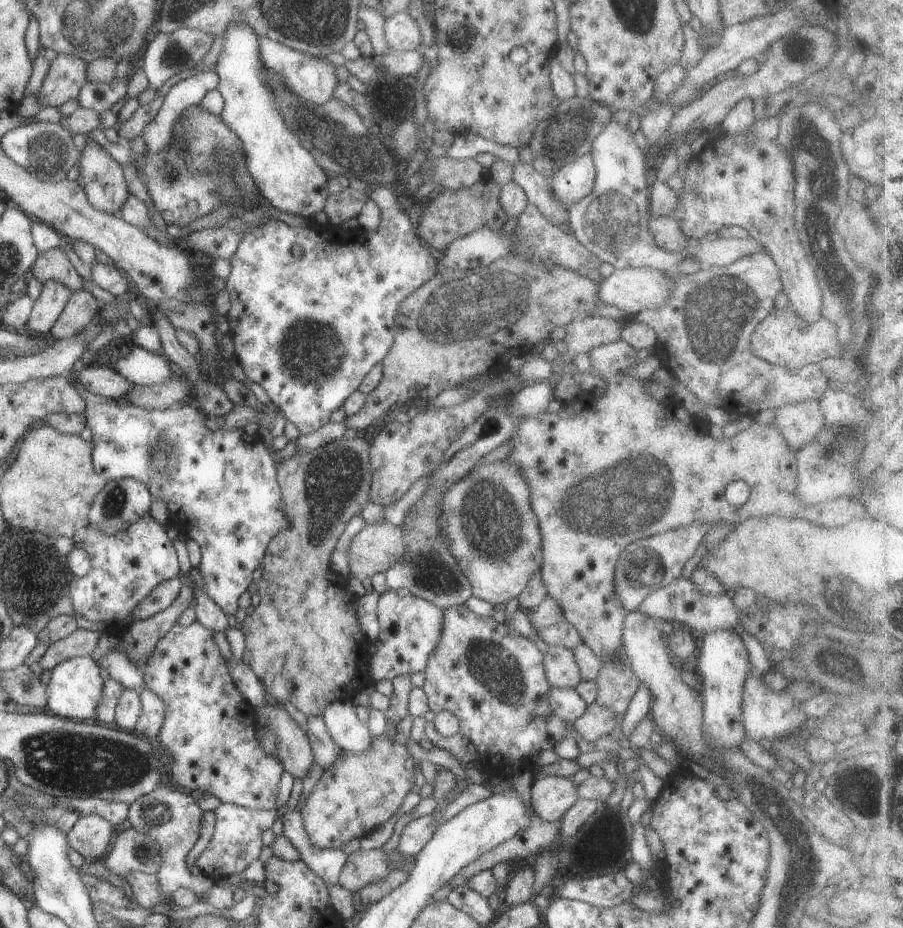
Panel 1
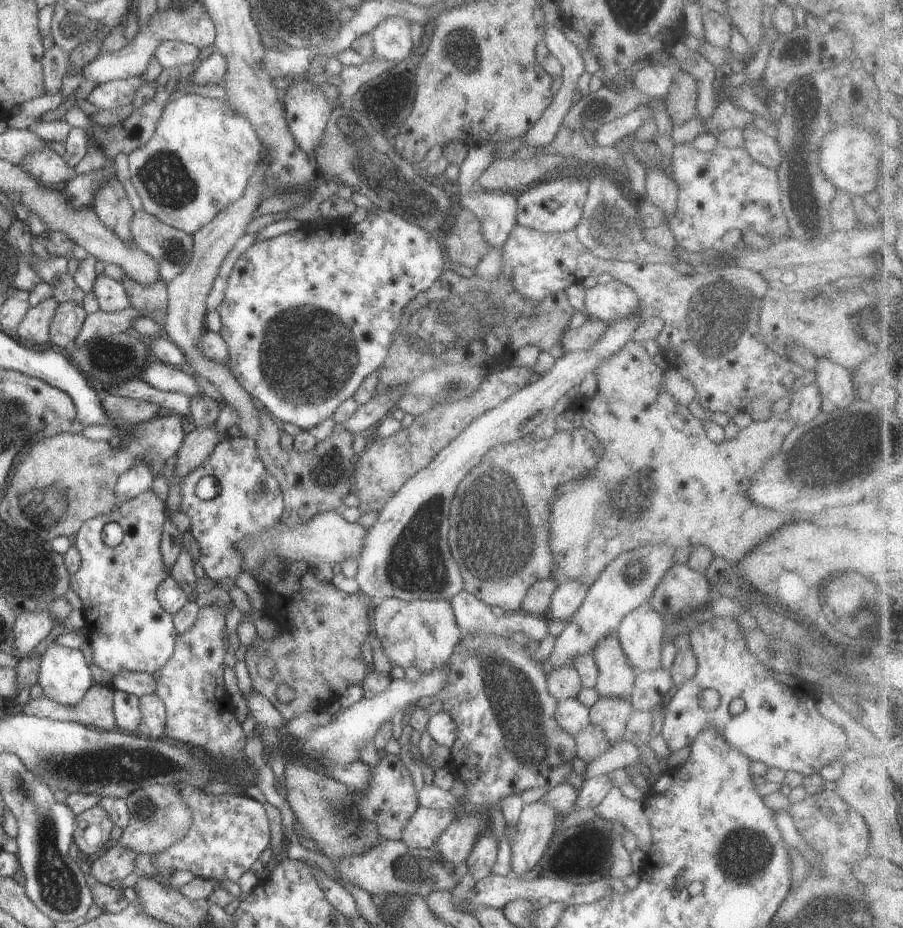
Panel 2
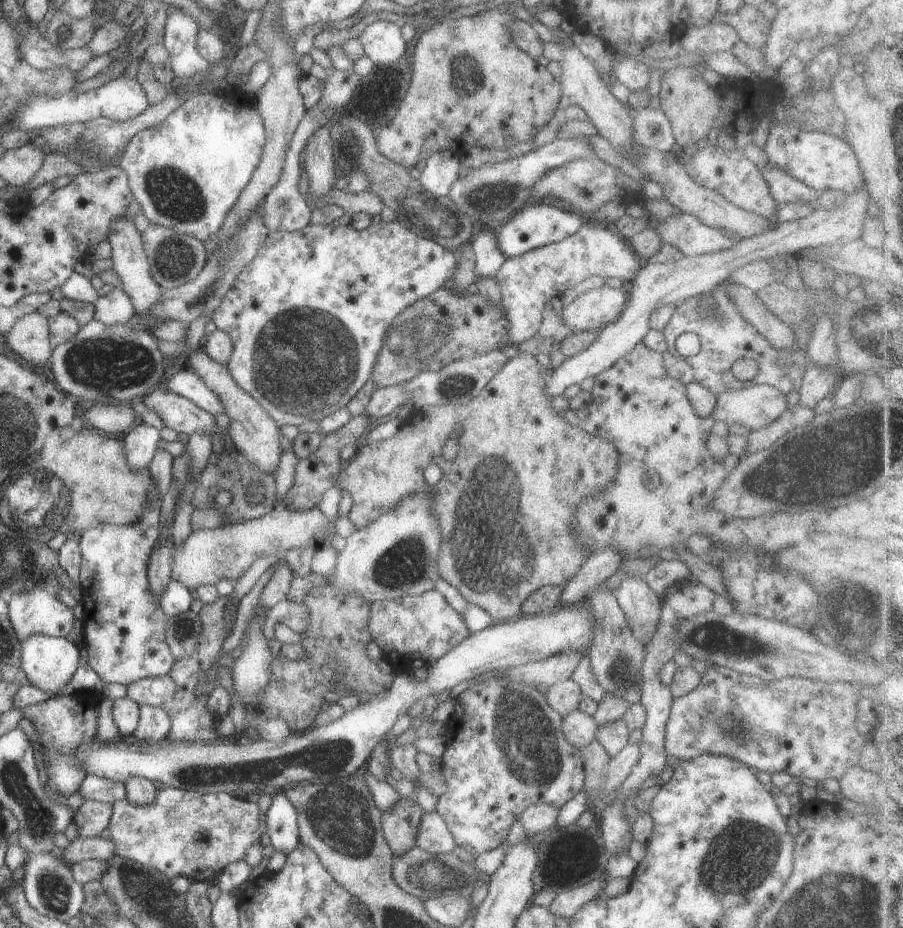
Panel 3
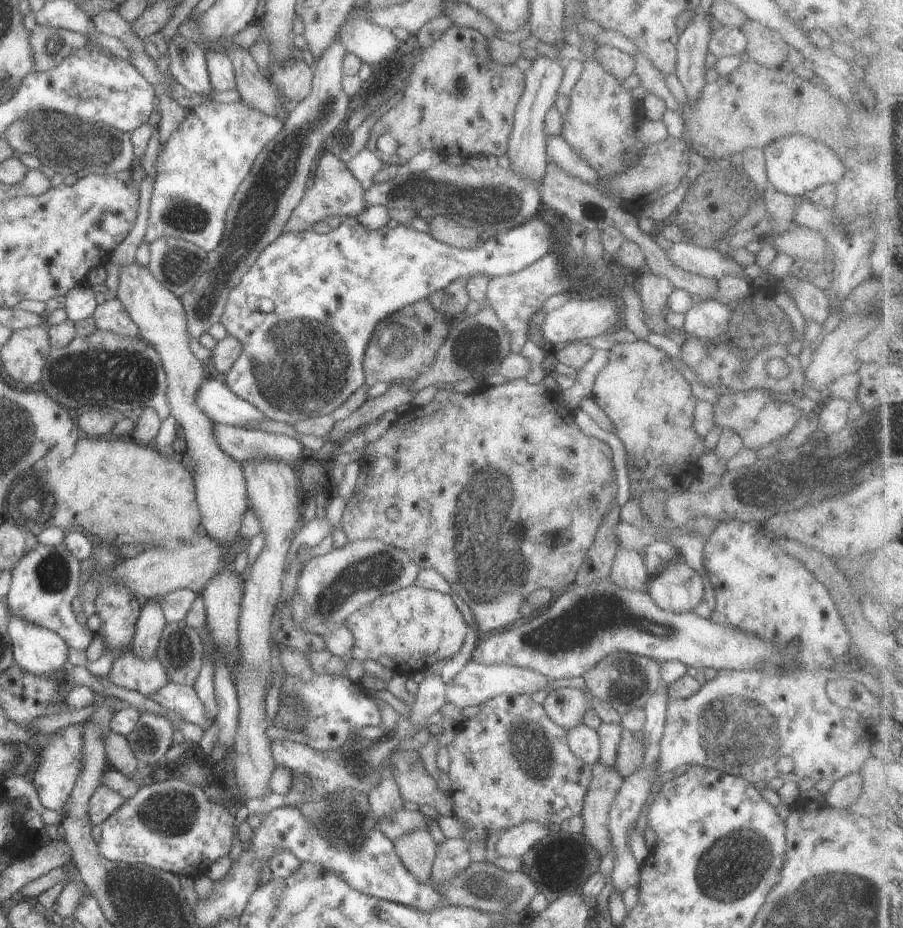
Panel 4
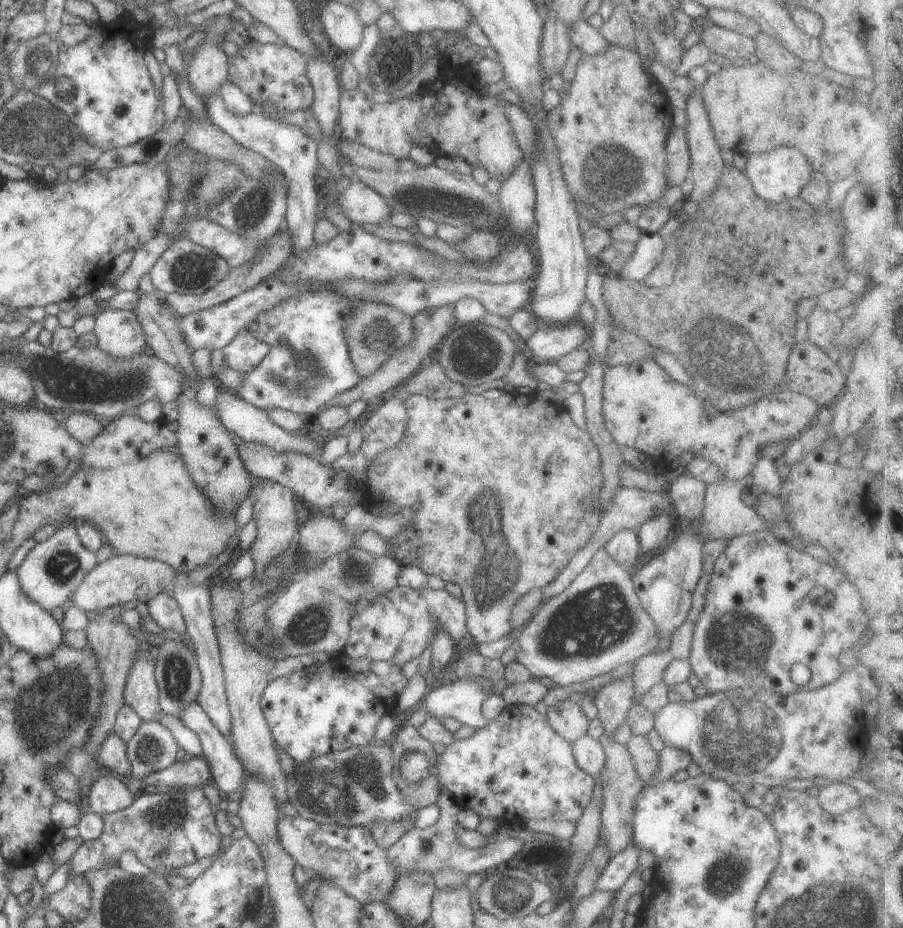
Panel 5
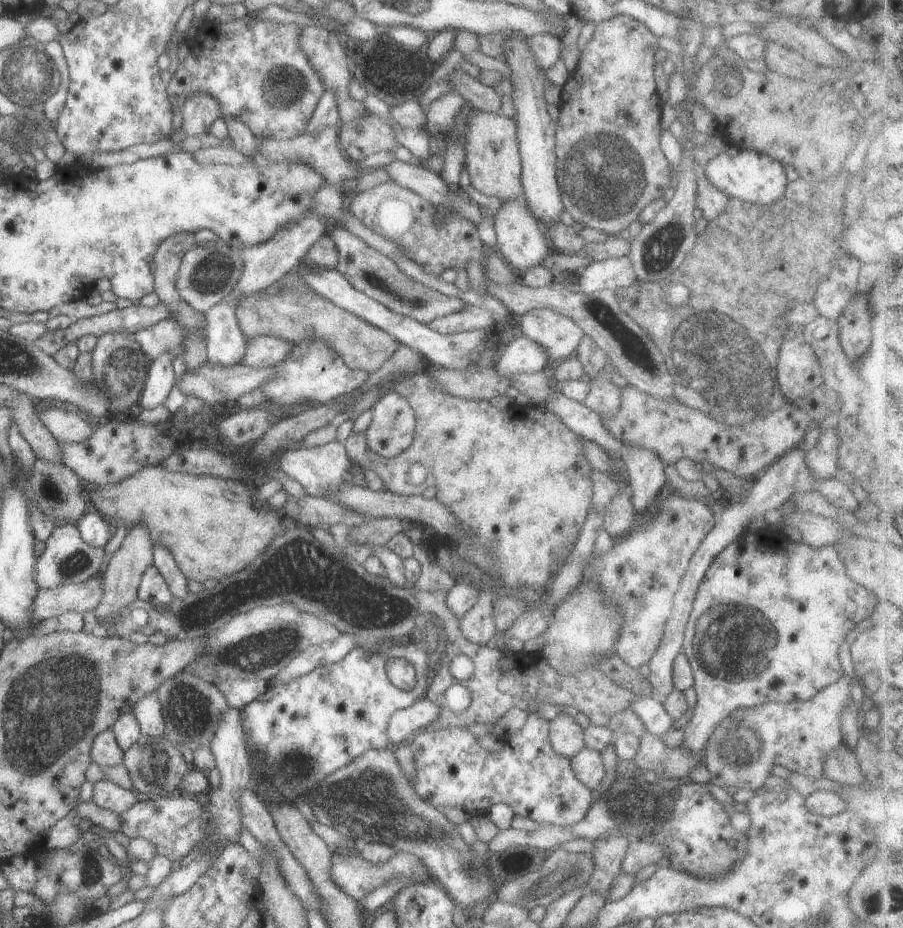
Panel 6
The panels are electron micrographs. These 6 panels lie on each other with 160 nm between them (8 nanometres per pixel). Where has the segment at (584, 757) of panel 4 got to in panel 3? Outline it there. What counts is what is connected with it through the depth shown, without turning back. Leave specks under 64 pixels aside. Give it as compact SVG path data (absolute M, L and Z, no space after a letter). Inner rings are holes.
M577 708L561 718L561 732L569 744L580 749L593 740L598 724L592 716Z

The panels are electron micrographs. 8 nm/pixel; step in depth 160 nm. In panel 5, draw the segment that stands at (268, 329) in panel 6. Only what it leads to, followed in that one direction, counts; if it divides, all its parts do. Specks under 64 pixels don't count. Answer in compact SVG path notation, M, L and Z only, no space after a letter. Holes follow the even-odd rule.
M365 301L361 304L359 302L352 307L352 312L345 316L344 339L348 346L351 362L361 379L373 374L395 351L403 348L414 335L413 317L381 303ZM375 336L381 338L379 346L375 344Z

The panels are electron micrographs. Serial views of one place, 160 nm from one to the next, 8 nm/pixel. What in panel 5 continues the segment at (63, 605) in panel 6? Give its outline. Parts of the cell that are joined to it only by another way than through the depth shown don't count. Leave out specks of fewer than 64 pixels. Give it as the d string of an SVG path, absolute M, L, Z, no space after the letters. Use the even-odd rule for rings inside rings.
M117 555L97 564L73 588L69 605L77 605L86 614L119 605L122 602L149 602L157 593L164 593L173 584L176 572L168 564L147 557Z

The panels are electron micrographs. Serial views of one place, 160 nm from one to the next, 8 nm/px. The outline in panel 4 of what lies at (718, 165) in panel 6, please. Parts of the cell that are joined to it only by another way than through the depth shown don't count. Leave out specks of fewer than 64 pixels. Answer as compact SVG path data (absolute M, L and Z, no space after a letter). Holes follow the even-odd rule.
M799 134L779 138L765 146L765 174L768 184L786 196L803 196L805 192L811 192L825 182L837 182L843 176L843 170L845 168L841 166L837 156L827 150L825 144Z

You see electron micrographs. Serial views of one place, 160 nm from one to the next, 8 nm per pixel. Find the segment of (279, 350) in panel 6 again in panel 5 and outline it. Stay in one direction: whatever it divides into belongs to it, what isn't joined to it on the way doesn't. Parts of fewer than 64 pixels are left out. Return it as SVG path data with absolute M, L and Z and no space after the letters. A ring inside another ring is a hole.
M241 329L220 350L228 368L246 373L267 354L268 348L267 343Z

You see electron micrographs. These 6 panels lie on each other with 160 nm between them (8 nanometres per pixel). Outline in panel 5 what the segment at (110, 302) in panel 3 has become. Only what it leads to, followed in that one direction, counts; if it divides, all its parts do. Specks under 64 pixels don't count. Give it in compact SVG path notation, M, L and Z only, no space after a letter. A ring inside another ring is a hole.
M112 308L99 310L97 314L94 314L94 329L92 331L97 337L96 345L111 356L128 357L147 350L142 326L137 322L136 316L131 311Z

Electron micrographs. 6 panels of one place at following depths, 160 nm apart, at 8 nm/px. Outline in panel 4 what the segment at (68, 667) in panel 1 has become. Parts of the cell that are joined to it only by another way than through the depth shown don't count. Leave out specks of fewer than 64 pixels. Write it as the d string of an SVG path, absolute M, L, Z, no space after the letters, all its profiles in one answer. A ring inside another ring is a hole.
M7 606L6 611L8 612L7 634L11 639L13 664L29 674L45 676L67 666L68 646L58 634L36 624L25 622L22 618L13 615Z

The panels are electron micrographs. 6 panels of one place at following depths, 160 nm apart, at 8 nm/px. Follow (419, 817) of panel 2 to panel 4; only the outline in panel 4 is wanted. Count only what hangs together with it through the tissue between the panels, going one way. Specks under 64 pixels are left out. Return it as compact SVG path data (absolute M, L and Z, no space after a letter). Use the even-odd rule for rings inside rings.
M459 837L445 838L436 846L435 856L431 865L431 888L438 888L457 871L463 870L471 861L467 851L468 842Z

